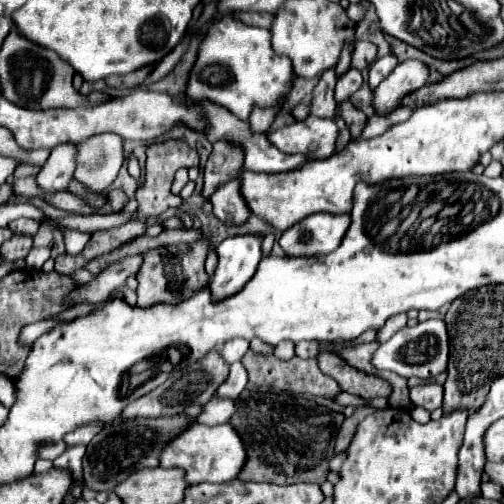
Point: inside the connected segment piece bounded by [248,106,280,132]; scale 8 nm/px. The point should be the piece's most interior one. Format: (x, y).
(261, 119)

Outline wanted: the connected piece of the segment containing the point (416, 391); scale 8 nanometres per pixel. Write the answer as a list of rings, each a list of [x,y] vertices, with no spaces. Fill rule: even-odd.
[[[422,384],[410,388],[410,400],[414,406],[420,406],[428,412],[434,412],[436,408],[442,408],[444,390],[440,384]]]

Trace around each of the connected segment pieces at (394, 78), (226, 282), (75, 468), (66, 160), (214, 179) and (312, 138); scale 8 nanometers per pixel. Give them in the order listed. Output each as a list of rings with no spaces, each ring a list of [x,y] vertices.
[[[404,60],[392,70],[392,74],[380,82],[380,86],[374,90],[374,108],[378,114],[388,114],[400,106],[400,100],[410,94],[412,90],[418,90],[428,82],[430,68],[422,60]]]
[[[244,234],[230,236],[220,242],[218,266],[212,278],[212,292],[216,298],[226,298],[228,294],[236,294],[236,290],[244,288],[248,278],[256,274],[256,268],[262,260],[262,234]]]
[[[70,446],[60,458],[54,460],[54,466],[60,466],[60,468],[66,468],[72,472],[72,478],[74,478],[74,484],[82,484],[82,456],[84,456],[84,450],[86,446]]]
[[[64,142],[62,146],[52,148],[50,158],[36,176],[38,186],[44,188],[46,192],[64,190],[74,178],[76,154],[78,154],[78,146],[72,142]]]
[[[216,142],[214,150],[206,162],[204,170],[204,196],[208,198],[216,186],[228,182],[228,178],[236,178],[242,172],[242,150],[238,146]]]
[[[308,116],[296,124],[268,134],[270,142],[284,154],[304,154],[306,158],[328,158],[336,150],[338,126],[334,120]]]

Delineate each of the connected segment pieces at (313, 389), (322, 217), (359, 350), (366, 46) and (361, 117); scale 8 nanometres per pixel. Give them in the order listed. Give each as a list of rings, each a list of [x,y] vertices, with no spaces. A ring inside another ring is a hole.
[[[248,350],[248,354],[244,354],[242,364],[248,372],[248,384],[250,388],[272,388],[278,392],[292,392],[292,394],[310,394],[310,396],[322,396],[322,398],[336,398],[338,394],[342,394],[340,386],[336,384],[336,380],[332,380],[332,376],[324,374],[318,366],[316,358],[298,358],[294,356],[292,360],[278,360],[272,354],[270,356],[262,356],[262,354],[254,354],[252,350]]]
[[[312,214],[278,240],[288,256],[316,256],[336,250],[350,226],[350,214]]]
[[[370,342],[370,344],[360,344],[360,346],[346,346],[346,344],[336,344],[334,350],[338,354],[342,354],[342,358],[346,358],[346,362],[350,362],[352,366],[356,366],[358,370],[364,370],[368,374],[378,374],[376,368],[372,366],[372,356],[378,350],[378,342]]]
[[[358,40],[358,42],[356,42],[356,50],[352,52],[352,66],[358,68],[358,70],[366,70],[366,68],[370,68],[372,62],[376,60],[376,54],[378,54],[376,44]]]
[[[342,102],[340,112],[342,112],[342,116],[344,116],[344,120],[346,120],[348,128],[350,128],[352,138],[360,138],[362,130],[366,128],[368,116],[362,110],[358,110],[354,104],[350,104],[350,102]]]

